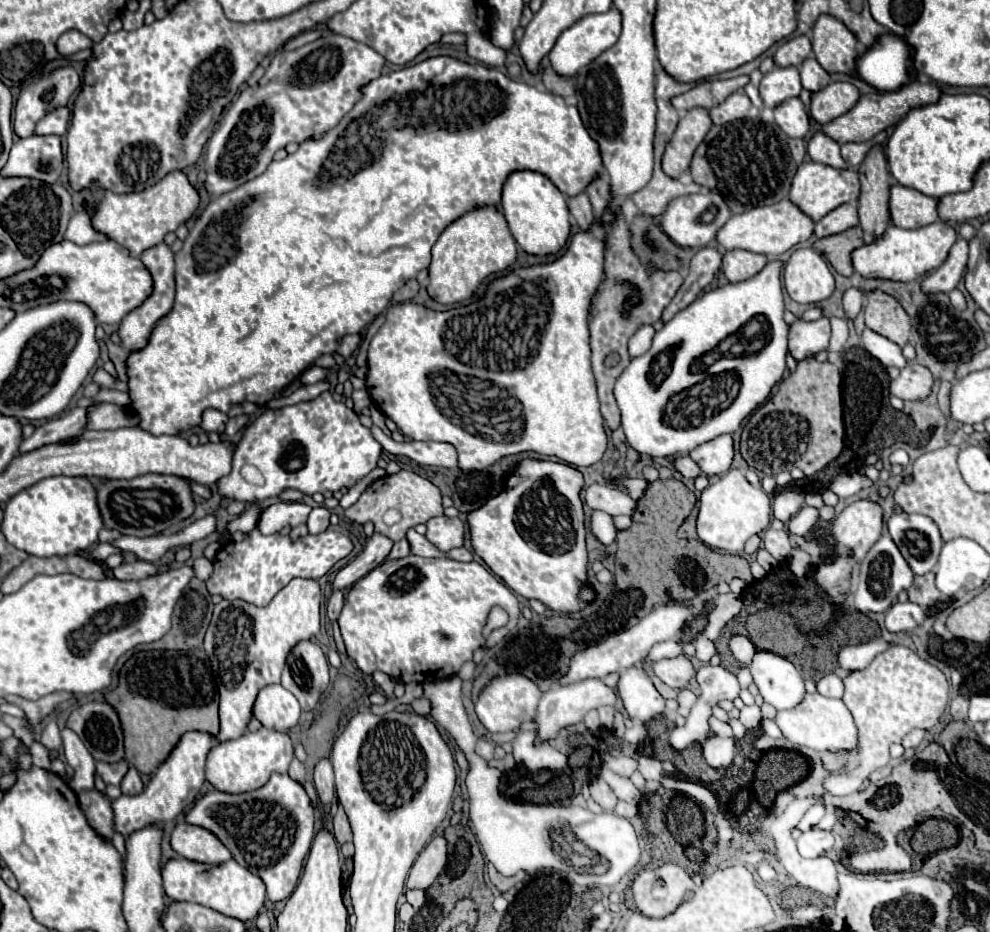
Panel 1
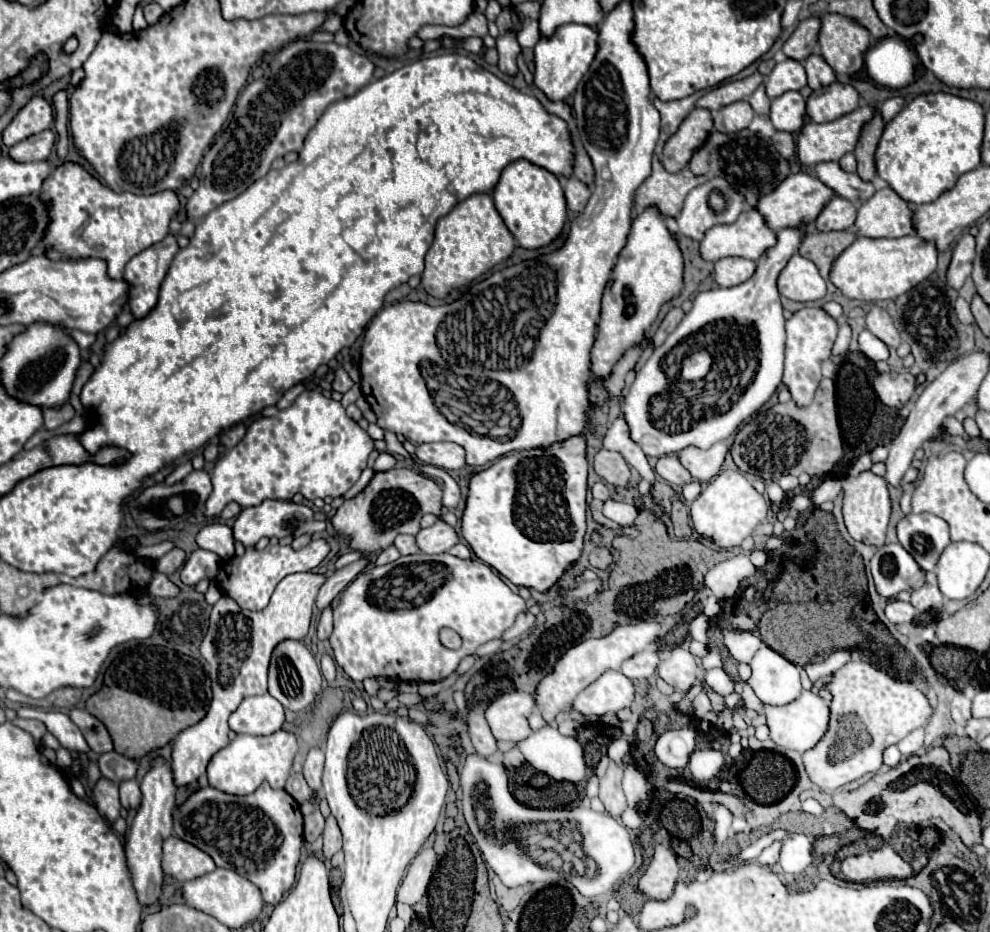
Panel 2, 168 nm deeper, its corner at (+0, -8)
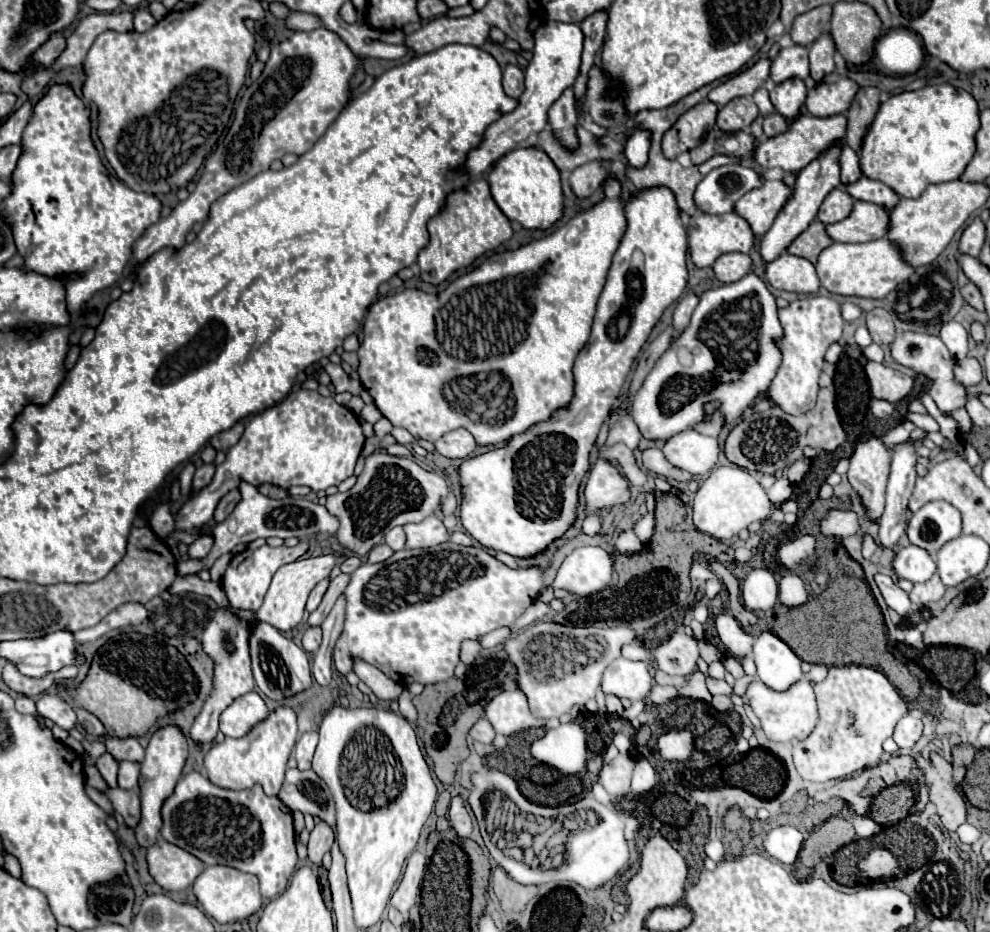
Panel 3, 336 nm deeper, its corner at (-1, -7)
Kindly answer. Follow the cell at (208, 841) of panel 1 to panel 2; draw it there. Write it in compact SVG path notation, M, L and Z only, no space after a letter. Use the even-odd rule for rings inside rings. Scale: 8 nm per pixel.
M171 835L163 845L163 871L177 881L189 881L215 871L215 861L199 847Z

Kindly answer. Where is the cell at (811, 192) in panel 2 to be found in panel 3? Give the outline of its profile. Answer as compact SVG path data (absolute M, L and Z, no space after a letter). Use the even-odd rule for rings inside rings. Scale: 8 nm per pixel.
M766 180L756 192L748 192L748 196L742 196L734 204L734 212L742 216L754 236L764 236L780 208L788 202L790 198L790 188L782 180Z

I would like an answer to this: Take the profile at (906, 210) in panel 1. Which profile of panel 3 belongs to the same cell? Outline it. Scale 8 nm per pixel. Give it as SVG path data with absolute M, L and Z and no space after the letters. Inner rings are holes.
M856 200L848 218L826 224L826 234L834 242L870 242L886 236L888 212L872 202Z

